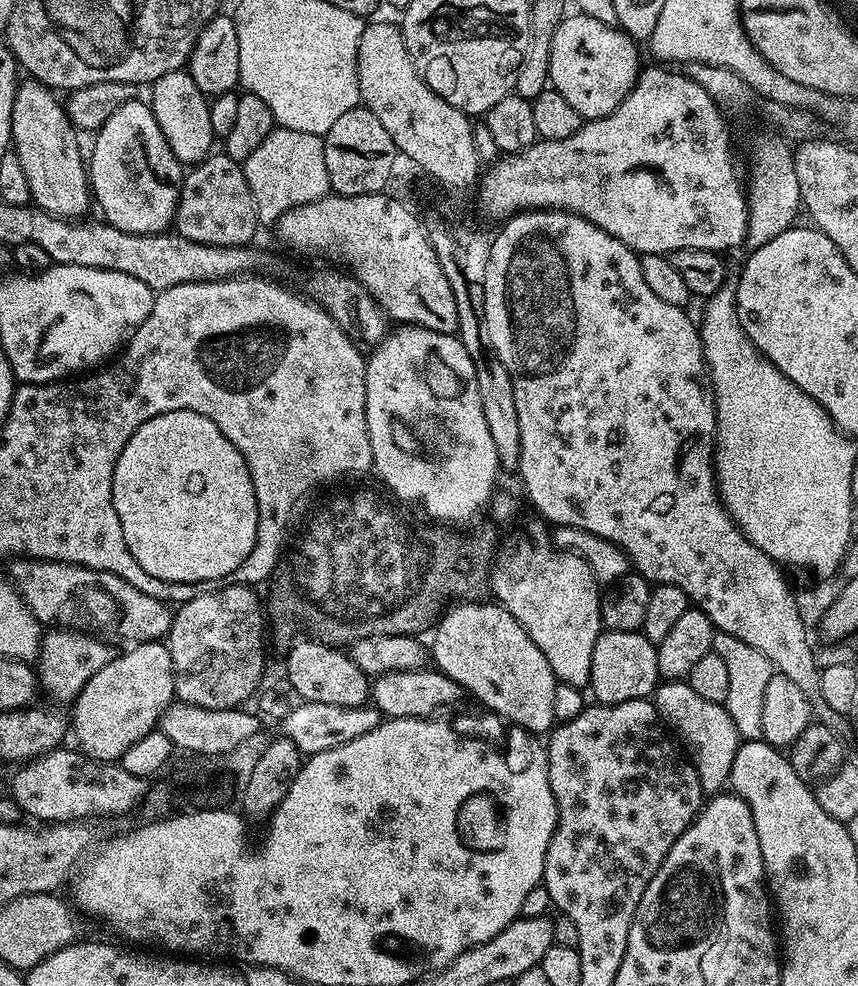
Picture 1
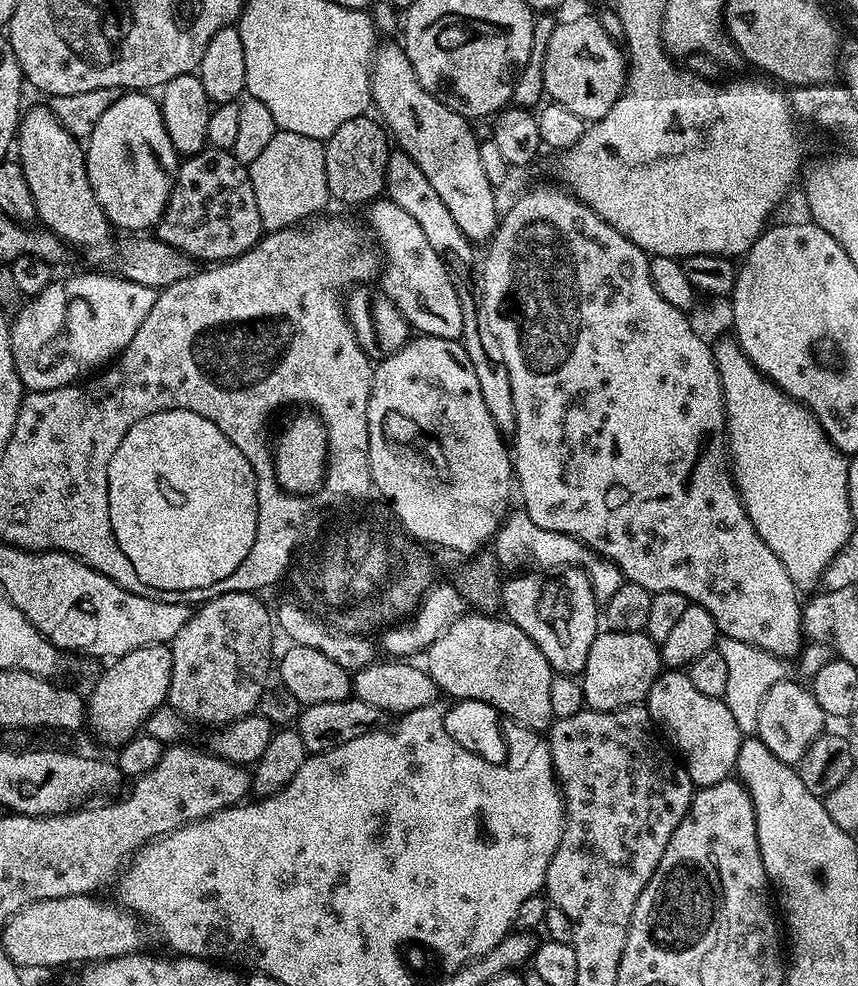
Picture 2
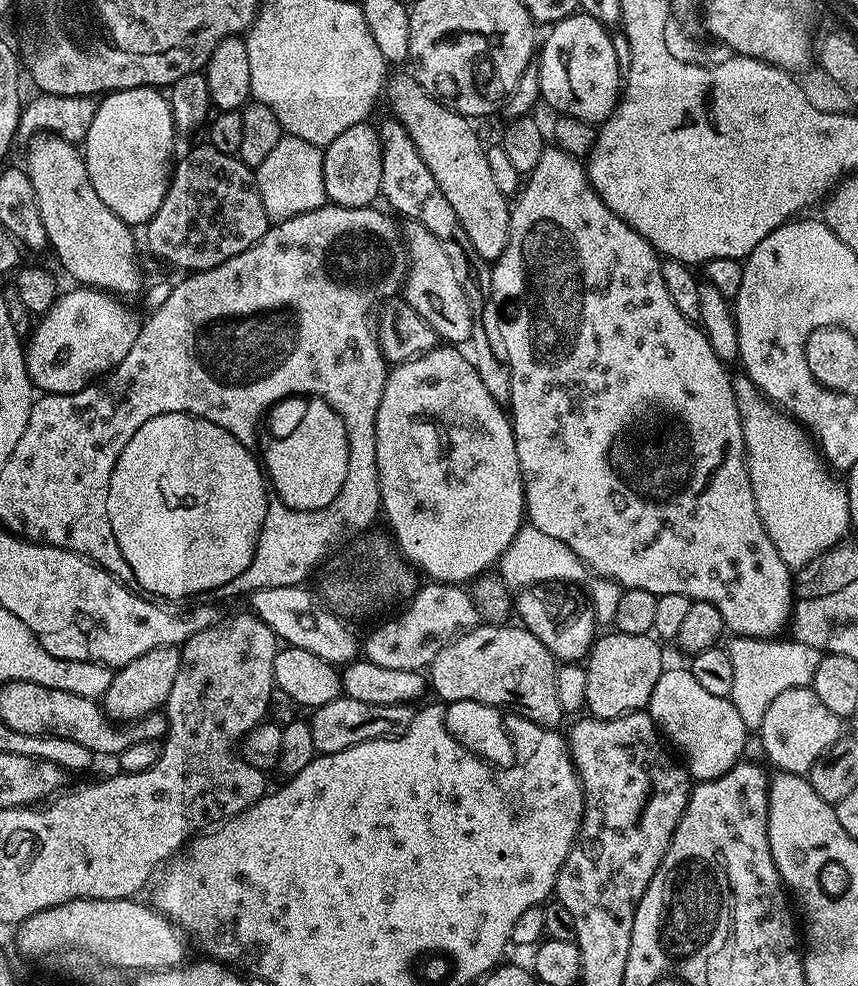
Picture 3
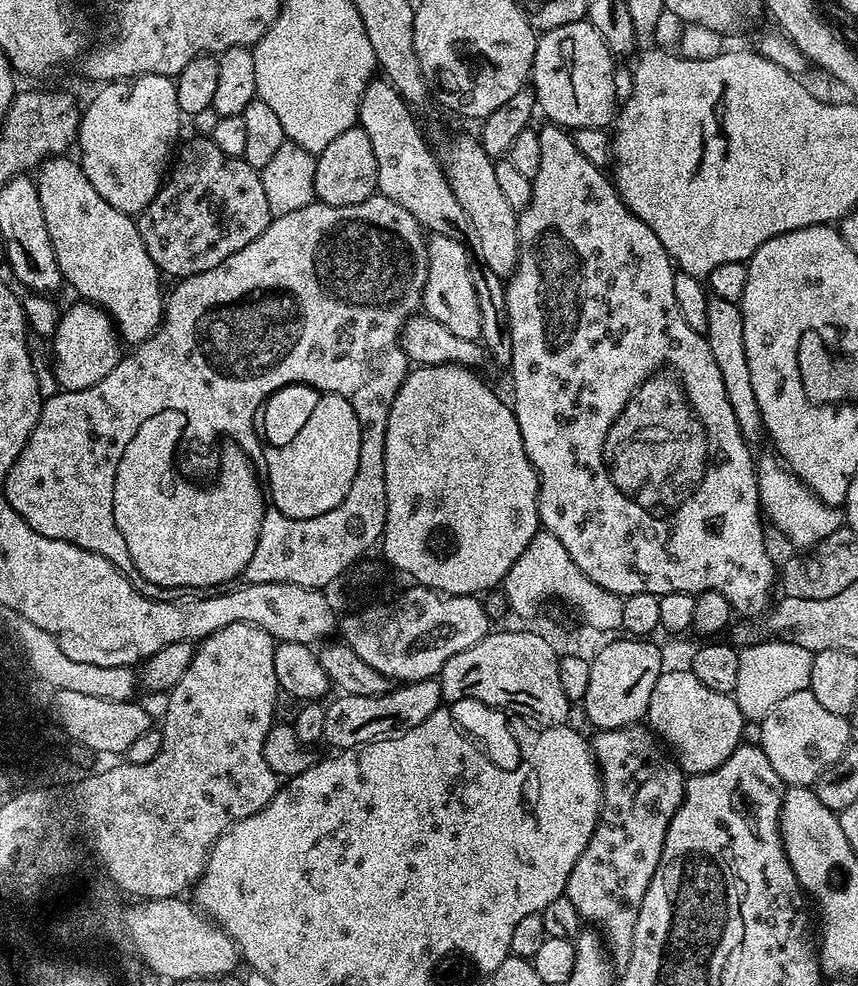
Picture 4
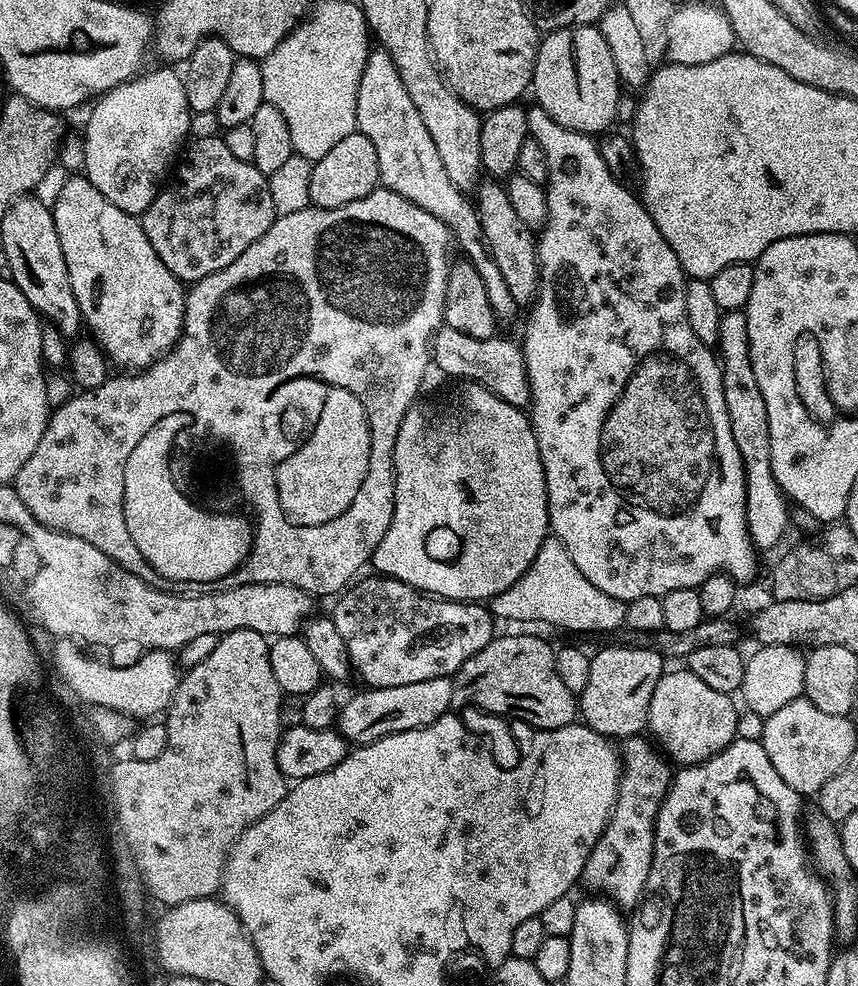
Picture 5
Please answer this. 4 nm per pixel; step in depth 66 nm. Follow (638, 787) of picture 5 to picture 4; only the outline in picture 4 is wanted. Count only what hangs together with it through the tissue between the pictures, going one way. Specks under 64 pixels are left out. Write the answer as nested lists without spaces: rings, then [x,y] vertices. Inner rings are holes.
[[[643,723],[631,724],[625,728],[605,728],[595,735],[596,737],[591,737],[590,743],[596,766],[600,770],[604,801],[600,804],[600,817],[594,826],[594,834],[586,850],[582,850],[578,862],[574,862],[574,870],[570,870],[566,895],[570,902],[574,902],[574,906],[578,906],[580,917],[598,930],[611,963],[622,970],[630,962],[630,950],[634,946],[634,926],[638,926],[638,910],[642,906],[646,886],[650,886],[650,878],[654,870],[658,870],[666,830],[678,806],[684,801],[686,775],[652,728]]]

